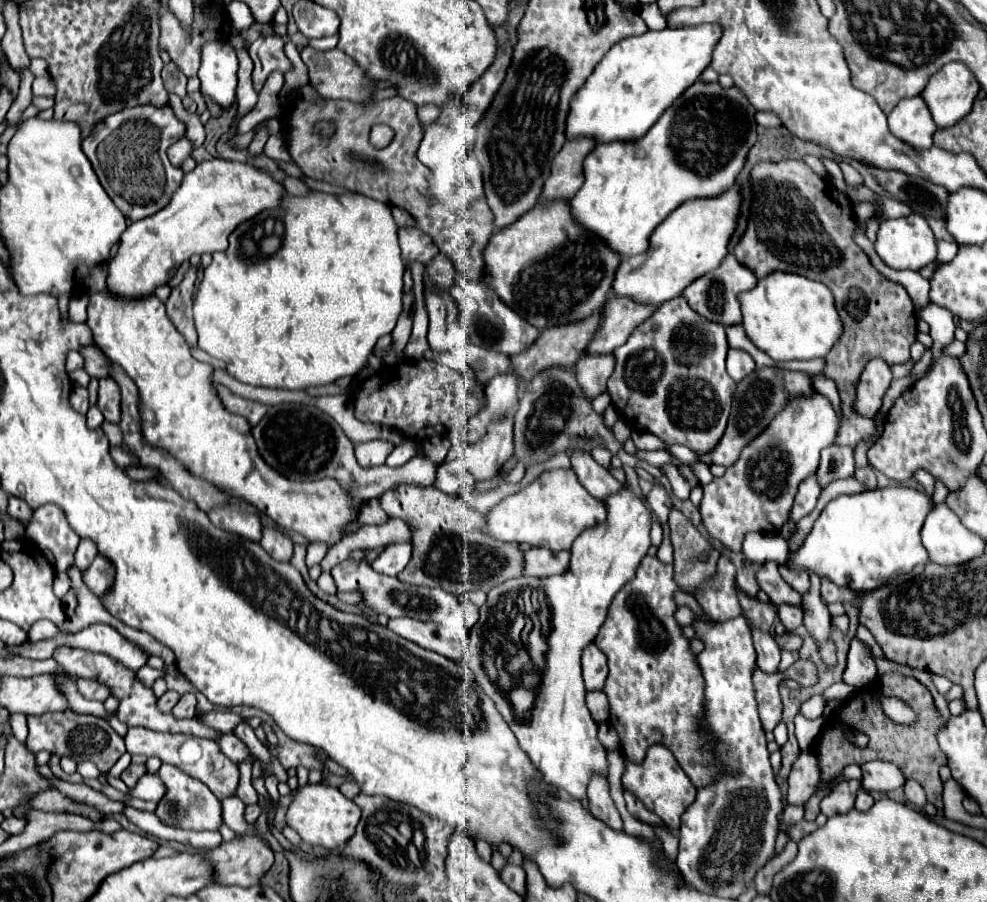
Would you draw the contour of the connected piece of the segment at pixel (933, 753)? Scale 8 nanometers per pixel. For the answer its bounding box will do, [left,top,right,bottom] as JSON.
[804,671,946,821]

